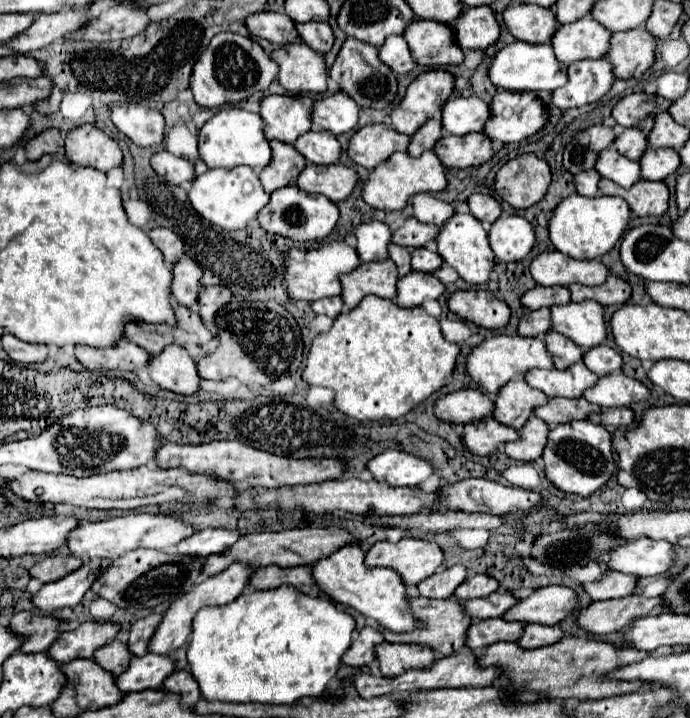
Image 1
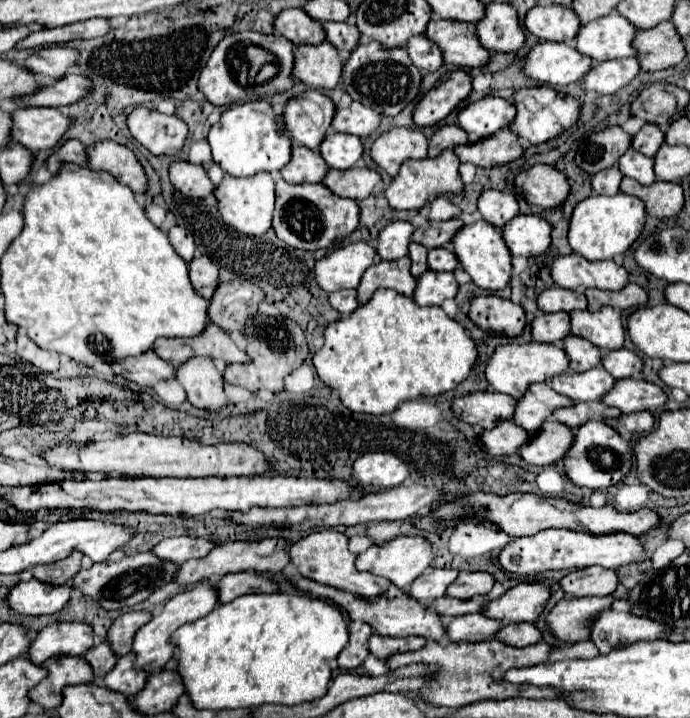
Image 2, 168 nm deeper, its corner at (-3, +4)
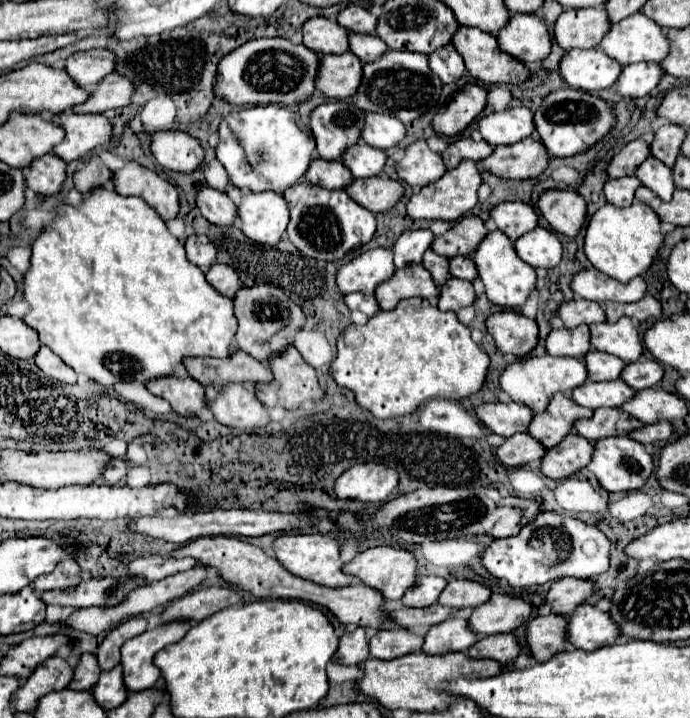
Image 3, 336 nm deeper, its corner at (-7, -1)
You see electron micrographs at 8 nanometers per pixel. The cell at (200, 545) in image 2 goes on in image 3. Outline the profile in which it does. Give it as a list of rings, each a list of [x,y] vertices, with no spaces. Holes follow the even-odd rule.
[[[140,557],[140,559],[134,559],[126,571],[130,577],[146,577],[146,583],[154,583],[158,579],[164,579],[168,575],[174,575],[174,573],[180,573],[180,571],[186,571],[190,567],[194,567],[196,561],[186,557],[186,559],[174,559],[174,557]]]

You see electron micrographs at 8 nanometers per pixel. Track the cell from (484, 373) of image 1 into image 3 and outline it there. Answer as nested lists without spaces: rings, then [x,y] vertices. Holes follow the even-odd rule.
[[[544,355],[544,357],[524,357],[508,365],[500,377],[500,385],[506,393],[510,393],[512,401],[528,405],[534,413],[542,413],[546,411],[554,393],[570,395],[578,385],[584,385],[586,379],[588,379],[588,371],[582,359]]]

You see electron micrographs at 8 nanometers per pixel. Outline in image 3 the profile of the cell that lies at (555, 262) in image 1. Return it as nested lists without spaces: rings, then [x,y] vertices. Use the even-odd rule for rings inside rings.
[[[590,267],[580,271],[572,279],[572,289],[576,295],[596,303],[602,303],[602,301],[634,303],[646,295],[646,281],[642,277],[634,277],[628,283],[620,283],[620,281],[614,281],[612,277],[606,277],[598,269]]]

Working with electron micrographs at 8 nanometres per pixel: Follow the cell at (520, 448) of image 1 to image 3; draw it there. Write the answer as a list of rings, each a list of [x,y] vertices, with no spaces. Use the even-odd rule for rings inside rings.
[[[570,433],[560,445],[548,449],[542,459],[542,473],[550,479],[562,481],[590,463],[594,445],[578,433]]]

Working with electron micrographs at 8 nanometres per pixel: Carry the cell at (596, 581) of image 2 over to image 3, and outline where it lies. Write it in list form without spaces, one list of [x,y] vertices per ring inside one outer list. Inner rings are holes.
[[[558,579],[546,595],[546,605],[556,615],[570,615],[574,611],[574,605],[586,603],[594,591],[596,587],[588,579]]]

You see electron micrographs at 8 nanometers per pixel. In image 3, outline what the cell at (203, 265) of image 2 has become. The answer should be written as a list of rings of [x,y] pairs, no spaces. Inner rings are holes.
[[[214,263],[210,267],[210,271],[206,273],[206,279],[210,285],[214,285],[214,289],[218,289],[226,297],[234,297],[236,291],[242,287],[242,283],[238,281],[238,273],[232,267],[220,265],[220,263]]]

